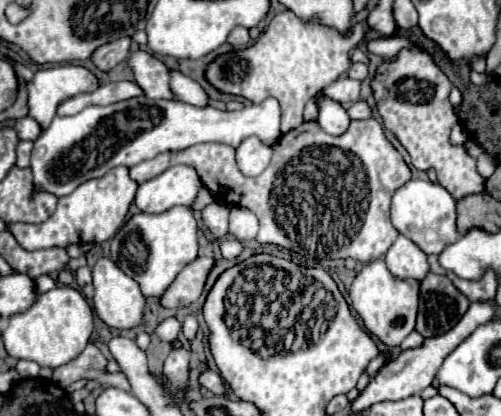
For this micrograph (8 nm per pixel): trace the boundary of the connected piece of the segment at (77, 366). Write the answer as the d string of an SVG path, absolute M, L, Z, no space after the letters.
M88 343L86 349L80 353L80 357L68 361L68 365L60 365L60 369L54 371L52 379L62 389L66 389L72 381L76 381L80 377L88 377L88 379L130 391L130 385L128 385L128 379L124 373L110 375L110 373L104 373L104 367L106 367L104 355L100 353L100 349L94 343Z

